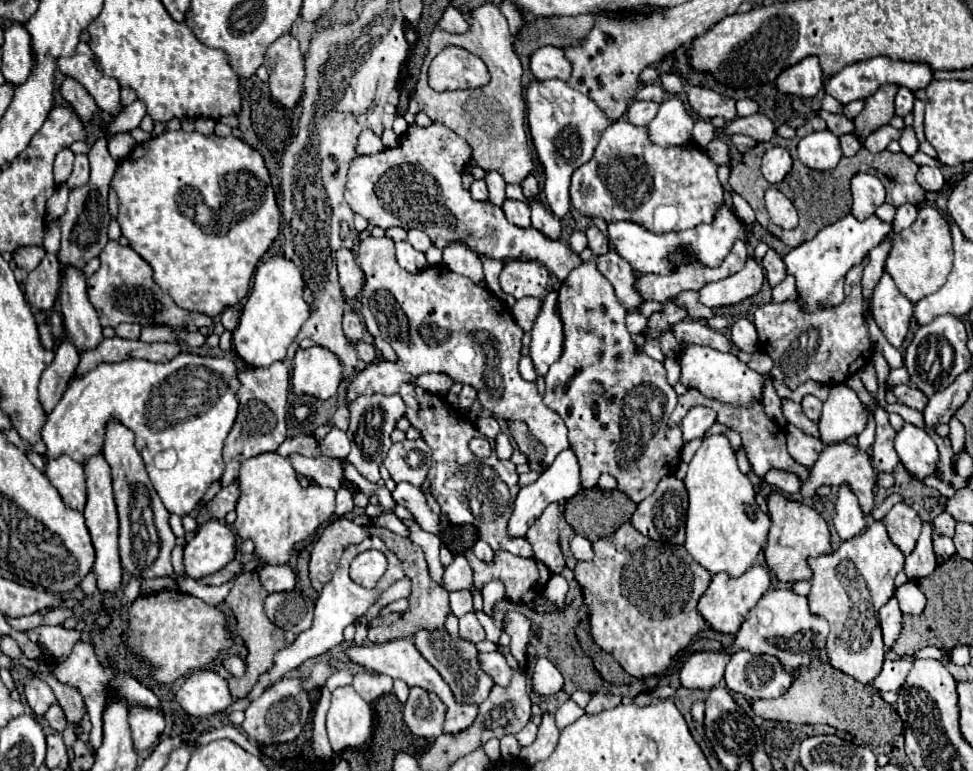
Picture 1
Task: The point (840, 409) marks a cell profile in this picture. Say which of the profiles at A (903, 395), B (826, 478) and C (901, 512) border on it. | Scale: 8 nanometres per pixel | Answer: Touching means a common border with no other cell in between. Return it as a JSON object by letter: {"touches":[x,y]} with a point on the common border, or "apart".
{"A":"apart","B":{"touches":[834,443]},"C":"apart"}

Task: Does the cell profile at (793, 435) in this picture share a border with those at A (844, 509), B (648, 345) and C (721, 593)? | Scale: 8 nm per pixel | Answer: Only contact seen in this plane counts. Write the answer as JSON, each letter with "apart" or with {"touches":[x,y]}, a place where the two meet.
{"A":"apart","B":"apart","C":"apart"}

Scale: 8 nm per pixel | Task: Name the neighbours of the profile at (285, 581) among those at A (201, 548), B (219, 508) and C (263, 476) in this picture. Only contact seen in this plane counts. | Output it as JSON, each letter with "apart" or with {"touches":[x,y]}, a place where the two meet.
{"A":"apart","B":"apart","C":{"touches":[278,565]}}

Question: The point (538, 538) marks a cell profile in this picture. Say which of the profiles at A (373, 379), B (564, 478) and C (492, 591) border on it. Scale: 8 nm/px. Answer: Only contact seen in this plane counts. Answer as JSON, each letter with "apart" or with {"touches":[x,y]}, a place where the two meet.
{"A":{"touches":[529,545]},"B":{"touches":[539,516]},"C":"apart"}

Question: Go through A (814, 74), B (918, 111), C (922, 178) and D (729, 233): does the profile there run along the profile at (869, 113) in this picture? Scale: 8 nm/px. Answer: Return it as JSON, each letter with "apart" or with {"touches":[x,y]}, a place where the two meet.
{"A":"apart","B":"apart","C":"apart","D":"apart"}

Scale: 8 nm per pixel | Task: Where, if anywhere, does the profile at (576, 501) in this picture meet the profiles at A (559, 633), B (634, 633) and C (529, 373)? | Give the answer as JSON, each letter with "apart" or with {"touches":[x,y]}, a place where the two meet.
{"A":"apart","B":{"touches":[612,533]},"C":"apart"}

